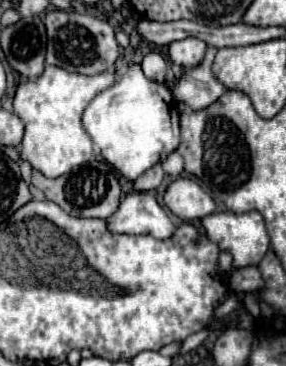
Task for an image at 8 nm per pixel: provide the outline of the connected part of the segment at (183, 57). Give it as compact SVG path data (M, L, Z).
M184 38L184 40L170 44L168 56L174 64L190 68L190 66L198 66L202 62L206 48L208 48L208 44L198 38Z

